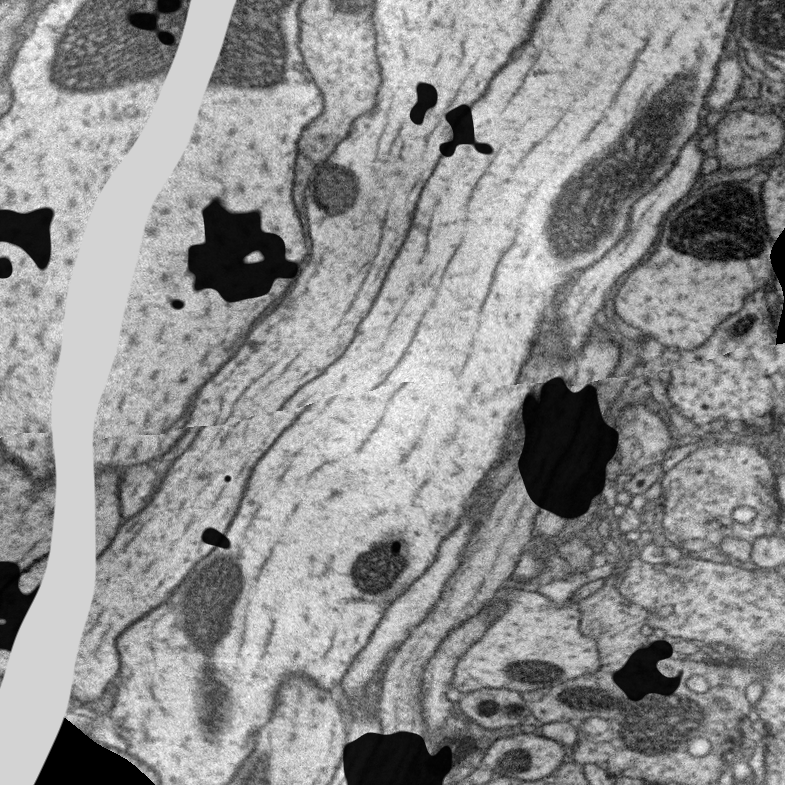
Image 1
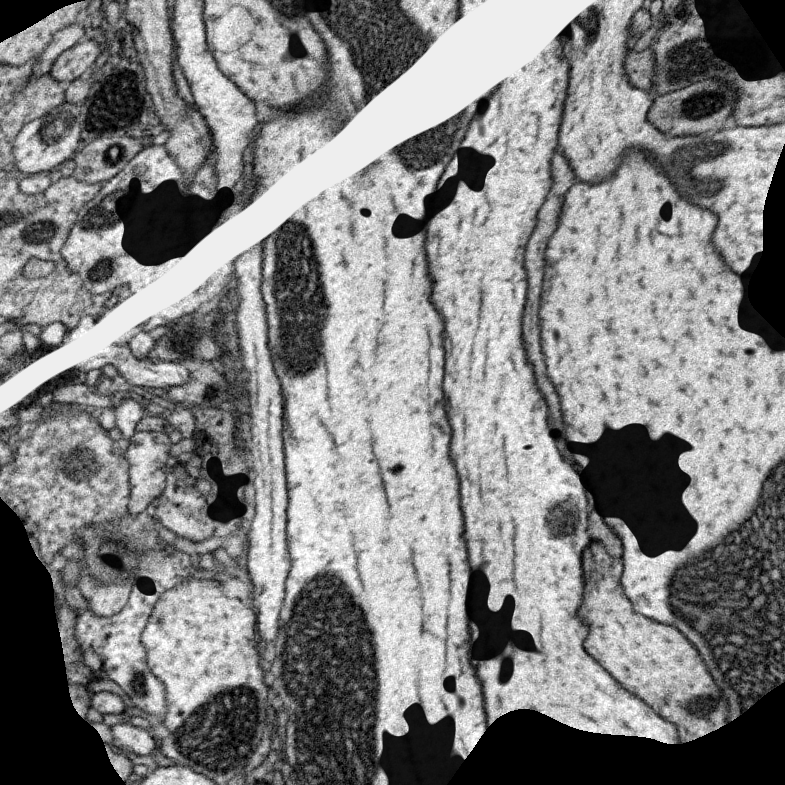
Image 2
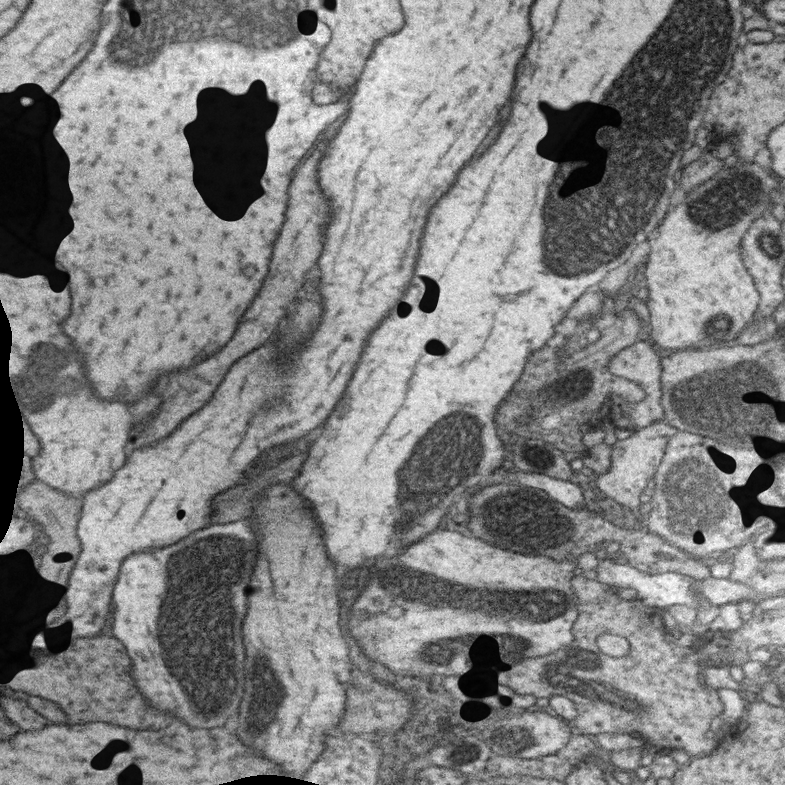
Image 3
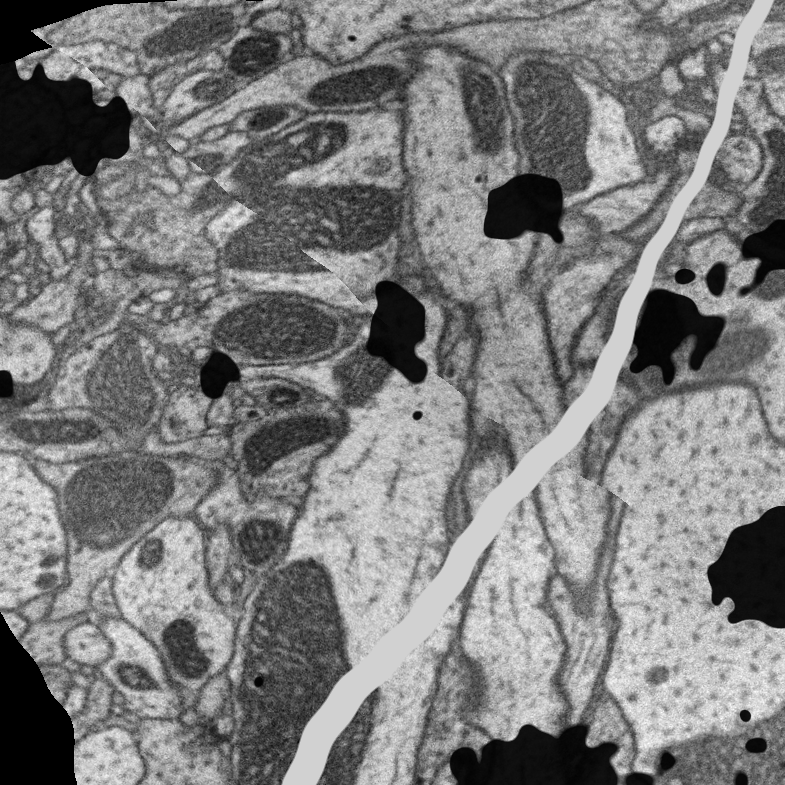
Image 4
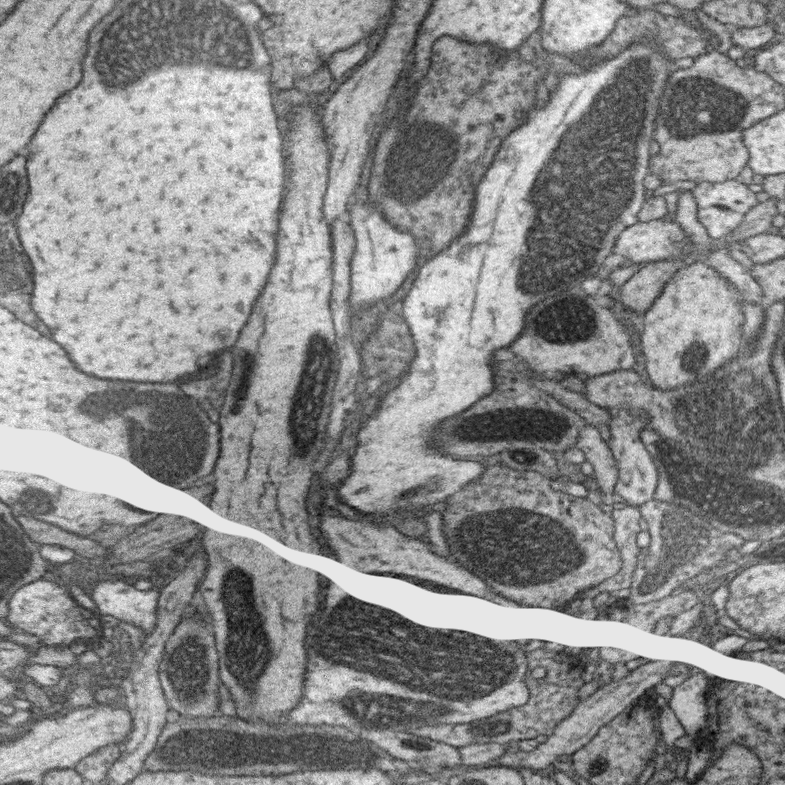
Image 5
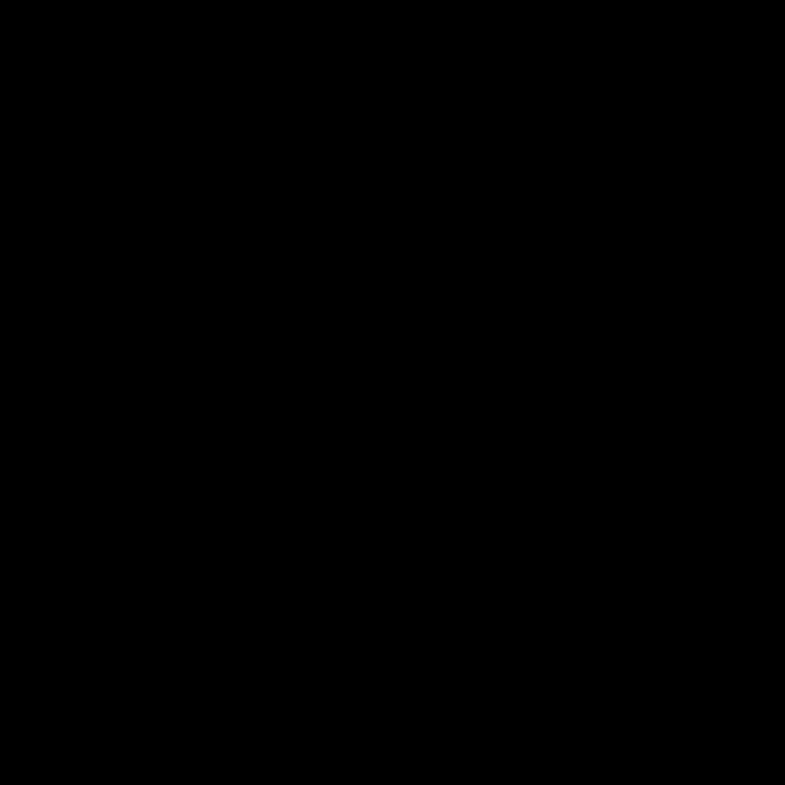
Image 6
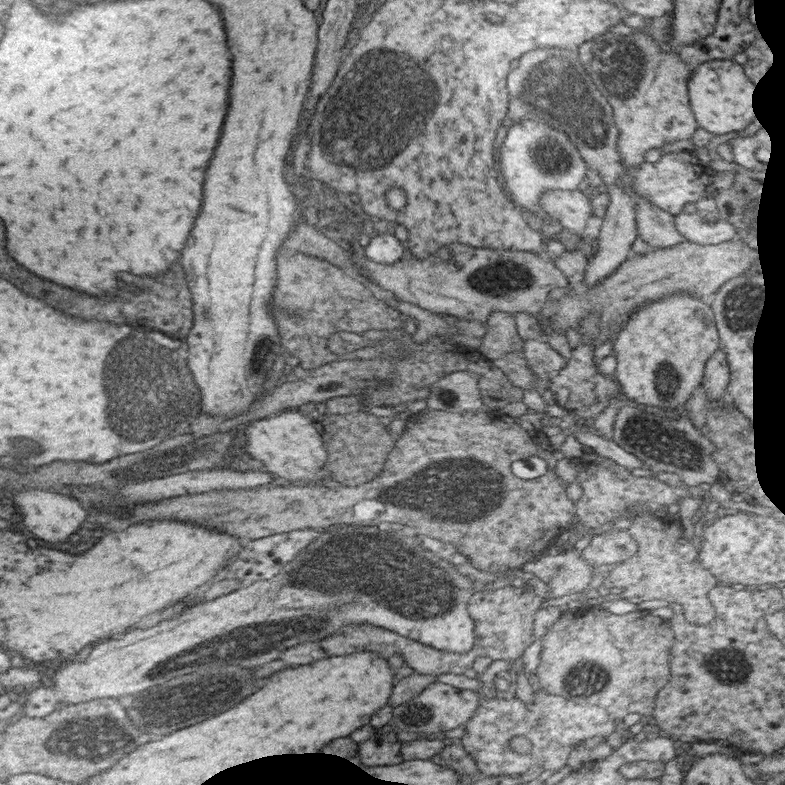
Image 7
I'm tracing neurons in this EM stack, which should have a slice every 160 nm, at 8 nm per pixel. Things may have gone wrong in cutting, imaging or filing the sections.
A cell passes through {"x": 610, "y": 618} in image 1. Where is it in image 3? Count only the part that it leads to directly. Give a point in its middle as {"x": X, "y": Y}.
{"x": 653, "y": 692}

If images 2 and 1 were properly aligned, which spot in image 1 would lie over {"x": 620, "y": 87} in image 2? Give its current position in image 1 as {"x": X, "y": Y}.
{"x": 11, "y": 502}

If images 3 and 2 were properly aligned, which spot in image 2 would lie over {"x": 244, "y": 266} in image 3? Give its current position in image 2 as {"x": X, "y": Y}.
{"x": 574, "y": 371}

